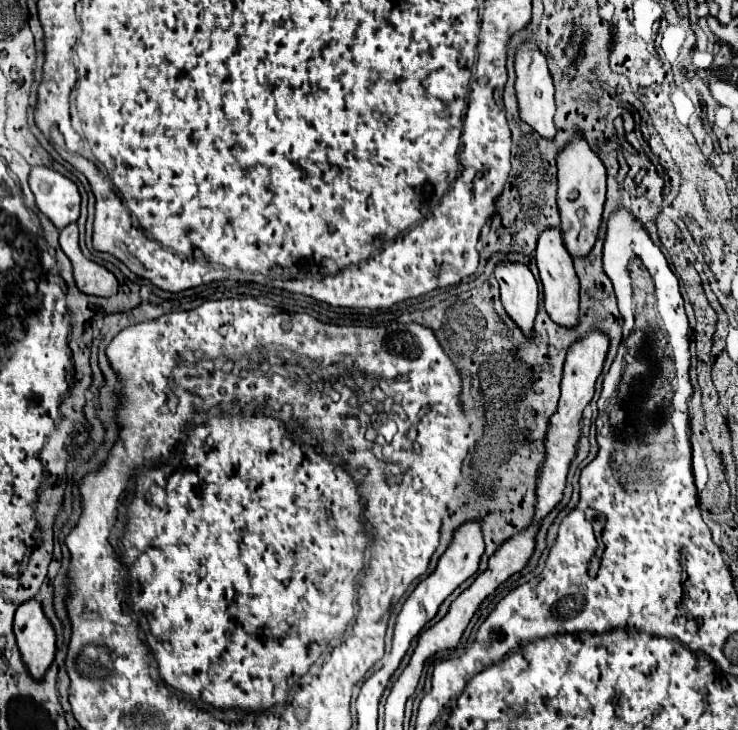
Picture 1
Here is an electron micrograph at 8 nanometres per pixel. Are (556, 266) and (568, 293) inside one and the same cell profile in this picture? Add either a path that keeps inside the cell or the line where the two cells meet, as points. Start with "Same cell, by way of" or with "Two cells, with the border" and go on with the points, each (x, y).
Same cell, by way of (560, 282)

